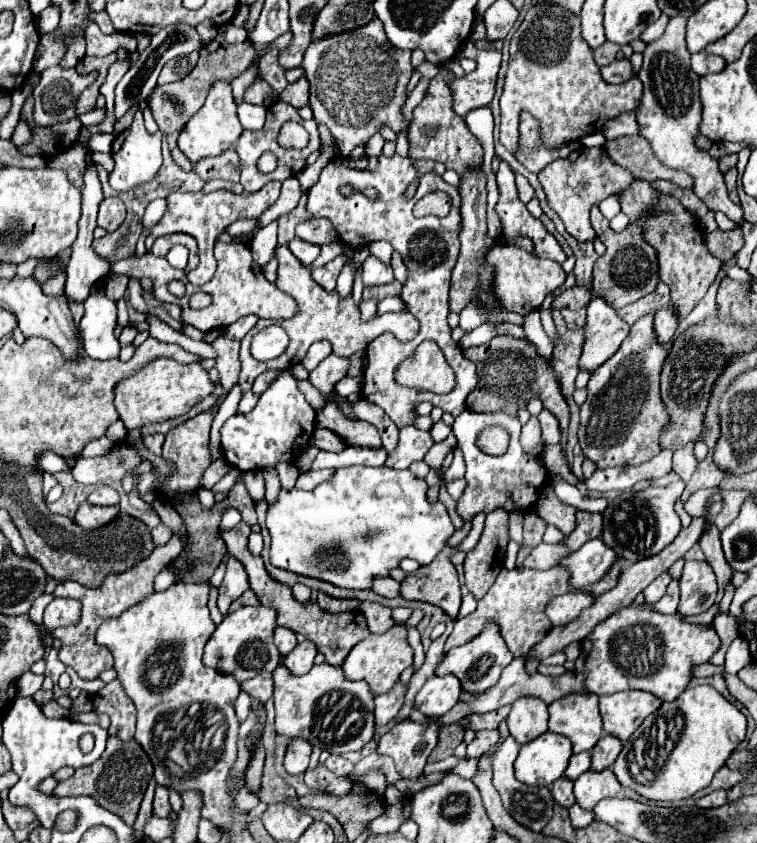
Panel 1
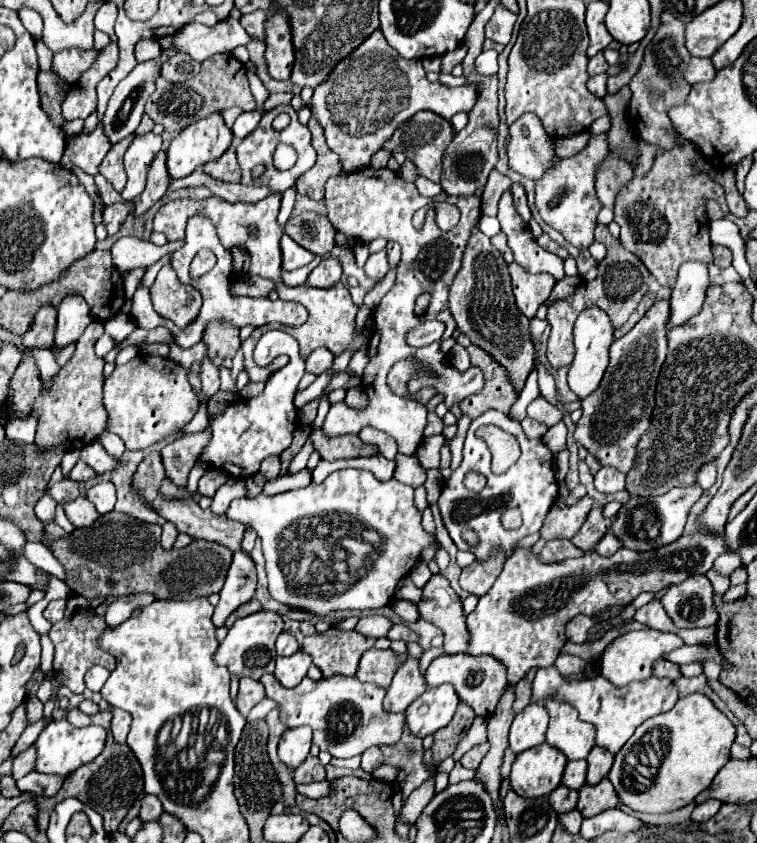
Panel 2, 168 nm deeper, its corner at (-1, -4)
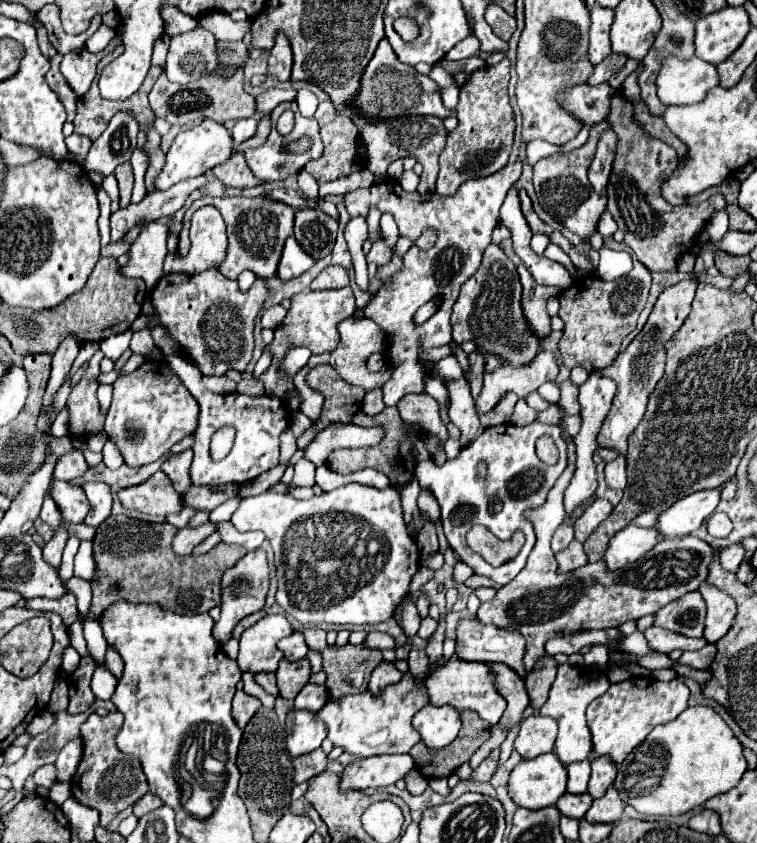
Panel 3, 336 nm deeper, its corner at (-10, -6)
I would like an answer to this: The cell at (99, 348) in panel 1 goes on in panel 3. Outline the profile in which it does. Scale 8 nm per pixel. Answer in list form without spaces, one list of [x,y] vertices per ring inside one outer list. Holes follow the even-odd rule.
[[[127,329],[127,331],[123,331],[123,335],[111,335],[111,337],[103,339],[101,341],[101,351],[105,353],[105,357],[111,359],[111,361],[117,361],[123,355],[123,351],[129,347],[131,333],[133,331]]]

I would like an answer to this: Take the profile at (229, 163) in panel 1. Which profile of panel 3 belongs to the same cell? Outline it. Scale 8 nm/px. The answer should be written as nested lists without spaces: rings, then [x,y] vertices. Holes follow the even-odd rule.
[[[241,151],[233,153],[229,161],[213,167],[213,175],[229,187],[255,187],[255,185],[259,185],[257,177],[247,167]]]

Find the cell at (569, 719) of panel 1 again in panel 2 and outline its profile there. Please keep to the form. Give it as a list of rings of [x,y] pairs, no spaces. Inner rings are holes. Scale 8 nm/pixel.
[[[546,699],[544,707],[548,709],[549,724],[546,731],[546,743],[556,747],[566,755],[566,759],[586,759],[594,747],[594,727],[578,719],[578,711],[558,699]]]

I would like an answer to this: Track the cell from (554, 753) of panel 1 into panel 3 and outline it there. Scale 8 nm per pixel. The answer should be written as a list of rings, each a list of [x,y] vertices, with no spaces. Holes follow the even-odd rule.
[[[555,753],[521,761],[509,777],[509,795],[519,807],[543,809],[565,793],[567,771]]]

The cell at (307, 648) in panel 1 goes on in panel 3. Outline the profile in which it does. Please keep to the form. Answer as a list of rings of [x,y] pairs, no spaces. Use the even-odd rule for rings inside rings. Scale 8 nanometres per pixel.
[[[307,657],[301,661],[281,659],[277,669],[277,685],[279,685],[281,697],[295,699],[297,693],[307,685],[309,677],[311,677],[311,665]]]

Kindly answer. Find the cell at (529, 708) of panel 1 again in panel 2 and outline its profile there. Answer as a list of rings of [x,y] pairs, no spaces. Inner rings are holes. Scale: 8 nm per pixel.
[[[530,703],[524,711],[514,717],[510,727],[510,749],[518,755],[530,747],[544,743],[544,733],[548,727],[546,707],[540,703]]]

